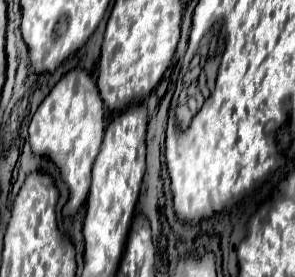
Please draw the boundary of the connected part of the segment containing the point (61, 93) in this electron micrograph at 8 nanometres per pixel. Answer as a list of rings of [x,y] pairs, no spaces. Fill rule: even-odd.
[[[85,69],[69,71],[43,99],[37,113],[29,125],[29,143],[35,155],[49,157],[59,173],[63,183],[69,187],[69,201],[63,207],[63,215],[71,219],[85,203],[91,187],[91,165],[99,153],[105,131],[105,109],[95,87],[95,79]],[[101,109],[101,121],[99,121]]]

